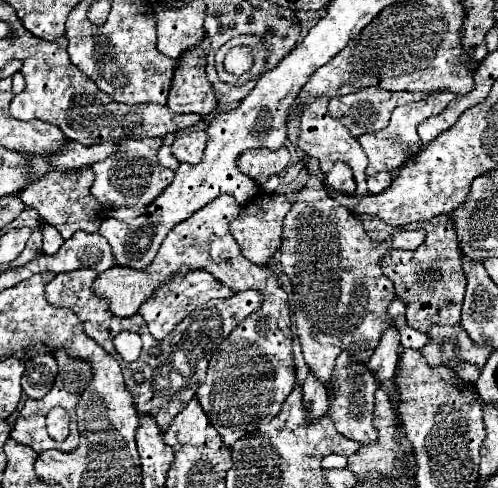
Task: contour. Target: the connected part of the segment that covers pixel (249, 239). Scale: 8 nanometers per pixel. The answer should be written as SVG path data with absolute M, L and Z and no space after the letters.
M260 192L252 200L248 200L242 206L242 212L230 222L230 234L236 238L242 254L250 262L264 266L280 250L280 246L282 246L282 220L290 208L292 208L292 202L288 200L286 194Z

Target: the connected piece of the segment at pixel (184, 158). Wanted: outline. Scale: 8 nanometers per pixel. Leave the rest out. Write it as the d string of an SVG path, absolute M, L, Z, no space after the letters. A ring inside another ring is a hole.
M192 132L192 134L178 136L170 148L178 162L196 164L196 162L200 162L204 144L206 144L206 132Z

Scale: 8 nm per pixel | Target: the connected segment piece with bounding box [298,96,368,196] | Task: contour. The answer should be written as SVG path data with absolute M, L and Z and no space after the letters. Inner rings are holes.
M314 96L312 100L306 102L304 112L300 114L298 146L300 146L306 154L310 154L310 156L314 156L314 158L320 160L322 172L328 172L336 160L344 160L344 162L352 168L352 172L354 172L354 180L356 180L356 184L358 184L356 196L364 196L364 194L368 194L366 174L364 174L364 170L366 170L366 166L368 166L368 158L364 156L364 152L362 152L358 140L356 140L354 136L350 136L350 132L348 132L338 120L334 120L332 116L326 114L328 100L330 100L328 96Z

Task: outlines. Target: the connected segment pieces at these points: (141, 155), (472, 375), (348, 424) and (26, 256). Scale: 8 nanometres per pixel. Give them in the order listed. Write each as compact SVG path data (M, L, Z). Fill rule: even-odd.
M130 138L120 144L120 152L116 152L116 156L92 166L96 174L92 194L96 200L100 200L102 206L106 206L108 216L120 222L130 222L138 214L144 214L144 208L172 182L174 170L156 164L156 152L158 150L148 150L148 142Z
M452 360L452 364L448 364L448 368L452 368L462 380L466 382L476 382L480 376L480 368L476 368L474 364L460 364L460 360Z
M340 352L334 366L332 376L332 392L330 392L330 408L328 416L336 424L336 430L344 436L356 440L356 442L372 442L376 440L378 432L372 424L372 412L374 412L374 392L380 388L380 382L376 376L366 368L366 364L358 364L352 360L350 352Z
M36 224L36 226L32 226L32 236L30 236L24 252L20 254L20 258L16 262L18 262L18 266L24 266L24 264L32 262L34 258L38 258L40 254L42 254L42 230Z

